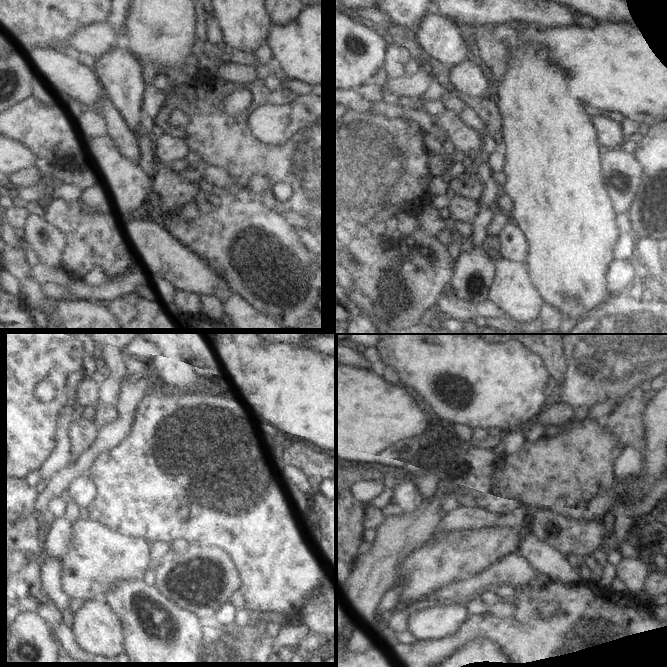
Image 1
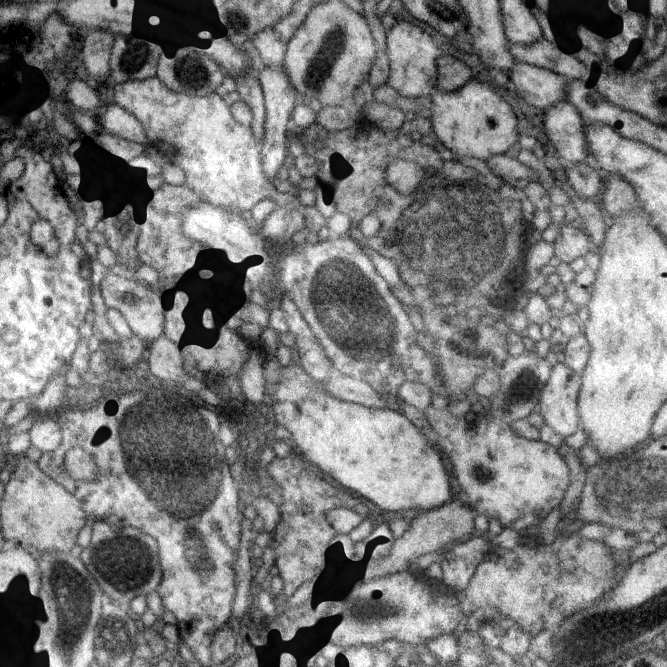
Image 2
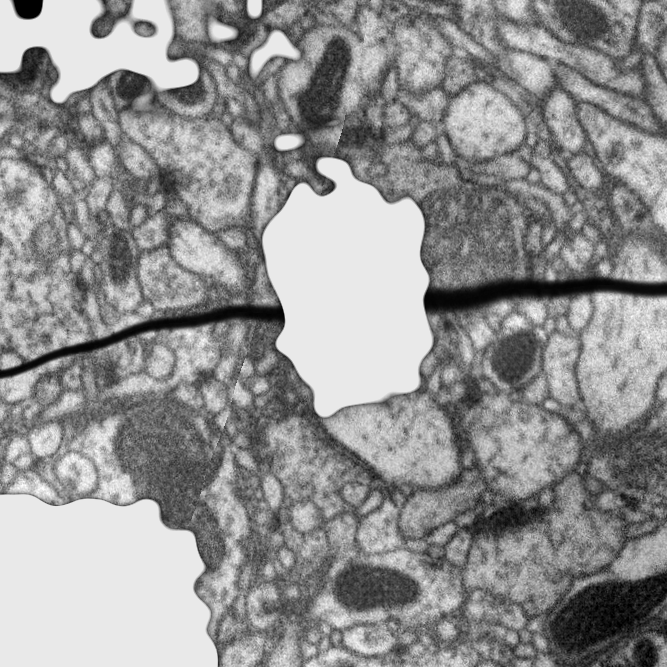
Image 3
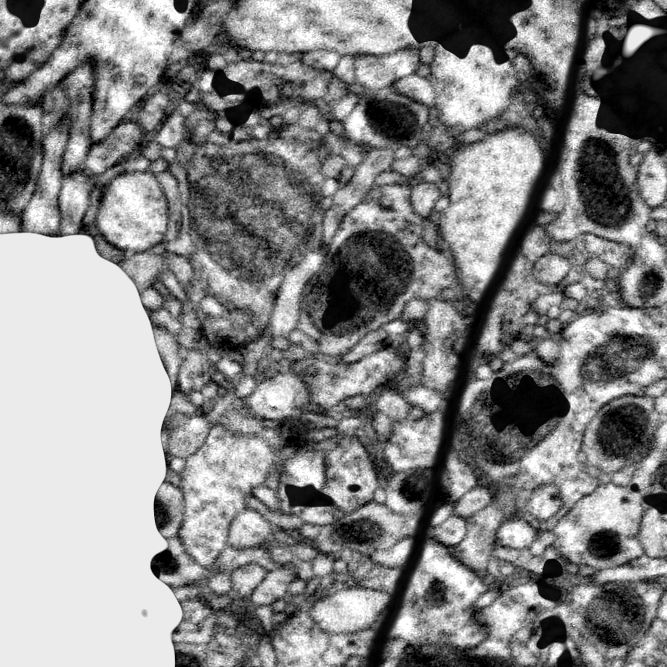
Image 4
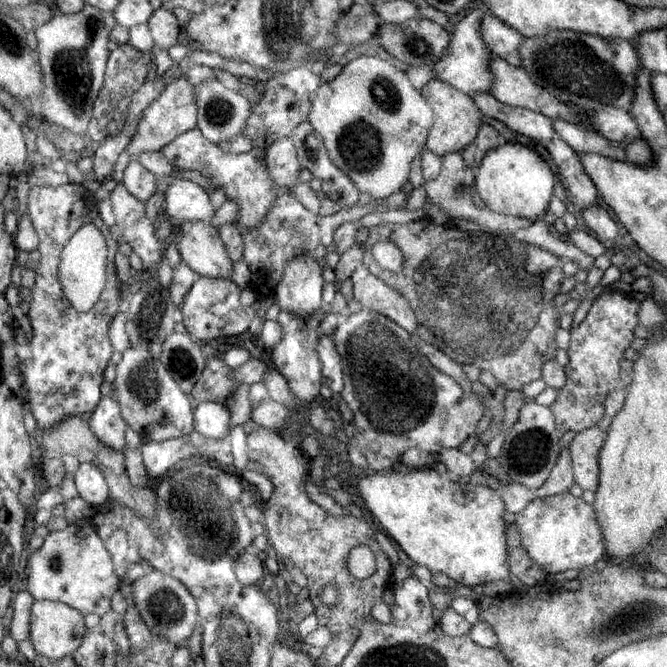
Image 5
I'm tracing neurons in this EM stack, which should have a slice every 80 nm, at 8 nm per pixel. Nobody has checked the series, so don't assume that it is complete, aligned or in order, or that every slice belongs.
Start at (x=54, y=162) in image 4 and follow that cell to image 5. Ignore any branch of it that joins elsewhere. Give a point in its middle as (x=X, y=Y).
(x=512, y=86)

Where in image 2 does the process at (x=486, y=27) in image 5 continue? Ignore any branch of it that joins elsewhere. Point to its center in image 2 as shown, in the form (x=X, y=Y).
(x=521, y=26)

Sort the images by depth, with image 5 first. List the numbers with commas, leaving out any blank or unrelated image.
5, 4, 3, 2, 1

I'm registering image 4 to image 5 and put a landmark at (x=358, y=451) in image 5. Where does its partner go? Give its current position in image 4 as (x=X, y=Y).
(x=445, y=292)

